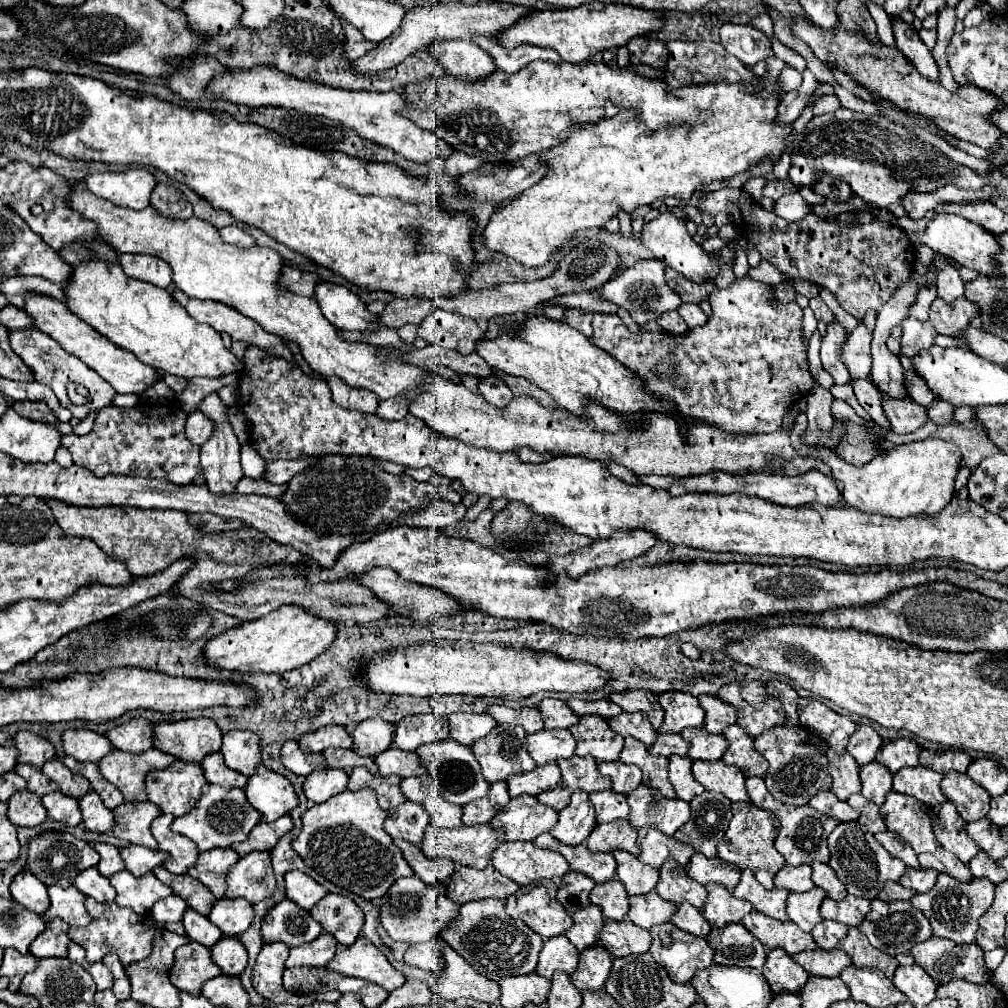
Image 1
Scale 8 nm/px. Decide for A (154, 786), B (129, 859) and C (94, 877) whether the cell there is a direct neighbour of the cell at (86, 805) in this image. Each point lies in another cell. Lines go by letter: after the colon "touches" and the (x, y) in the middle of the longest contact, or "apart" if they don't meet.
A: apart
B: apart
C: apart

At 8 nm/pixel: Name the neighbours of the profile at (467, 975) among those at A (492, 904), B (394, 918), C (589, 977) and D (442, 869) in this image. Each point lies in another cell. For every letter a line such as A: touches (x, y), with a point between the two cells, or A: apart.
A: touches (465, 960)
B: touches (428, 939)
C: apart
D: apart

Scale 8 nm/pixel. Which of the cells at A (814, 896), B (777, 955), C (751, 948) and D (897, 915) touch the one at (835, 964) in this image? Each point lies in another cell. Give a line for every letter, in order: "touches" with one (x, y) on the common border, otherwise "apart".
A: apart
B: touches (800, 965)
C: apart
D: apart

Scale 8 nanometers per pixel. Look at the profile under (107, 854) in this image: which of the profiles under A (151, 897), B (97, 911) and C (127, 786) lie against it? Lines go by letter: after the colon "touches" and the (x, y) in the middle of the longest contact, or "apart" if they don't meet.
A: touches (116, 873)
B: apart
C: apart

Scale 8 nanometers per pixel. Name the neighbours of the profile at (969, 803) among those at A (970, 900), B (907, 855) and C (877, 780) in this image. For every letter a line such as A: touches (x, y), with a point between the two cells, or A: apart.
A: apart
B: apart
C: apart

